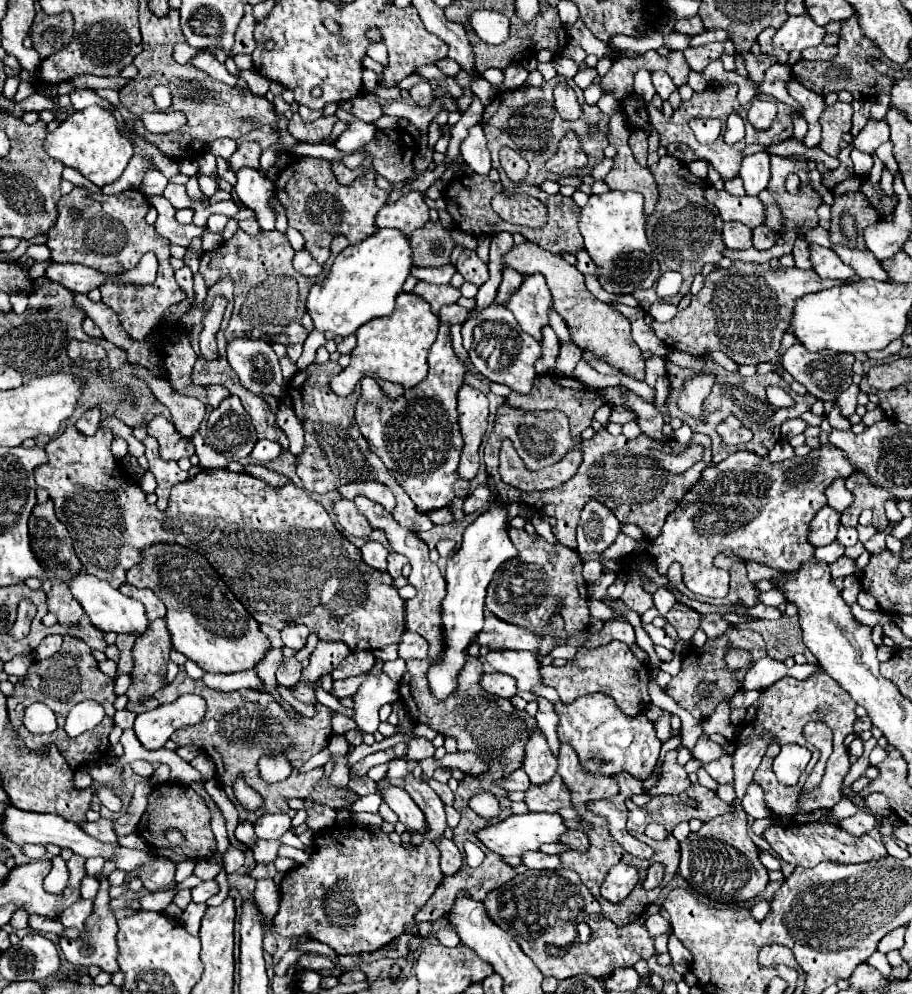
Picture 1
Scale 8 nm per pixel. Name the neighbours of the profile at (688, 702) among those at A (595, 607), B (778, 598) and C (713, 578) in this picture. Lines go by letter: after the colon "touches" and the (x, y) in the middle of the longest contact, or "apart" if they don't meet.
A: apart
B: apart
C: apart

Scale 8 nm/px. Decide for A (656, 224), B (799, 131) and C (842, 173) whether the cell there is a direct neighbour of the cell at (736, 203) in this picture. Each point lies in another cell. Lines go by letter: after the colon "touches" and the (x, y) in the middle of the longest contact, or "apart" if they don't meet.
A: touches (713, 204)
B: apart
C: apart

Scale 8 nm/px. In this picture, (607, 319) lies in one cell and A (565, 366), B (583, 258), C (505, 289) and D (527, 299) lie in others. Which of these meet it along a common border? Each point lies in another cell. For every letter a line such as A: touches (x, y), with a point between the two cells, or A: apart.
A: touches (578, 346)
B: touches (580, 270)
C: touches (514, 270)
D: touches (546, 284)

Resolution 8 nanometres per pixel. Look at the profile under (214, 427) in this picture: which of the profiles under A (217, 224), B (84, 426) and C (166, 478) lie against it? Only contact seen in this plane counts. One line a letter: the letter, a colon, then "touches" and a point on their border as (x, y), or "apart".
A: apart
B: apart
C: apart

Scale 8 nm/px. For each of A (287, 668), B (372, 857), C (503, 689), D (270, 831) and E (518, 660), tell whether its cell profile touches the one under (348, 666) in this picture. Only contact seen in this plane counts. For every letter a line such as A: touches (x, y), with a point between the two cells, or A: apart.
A: apart
B: apart
C: apart
D: apart
E: apart

